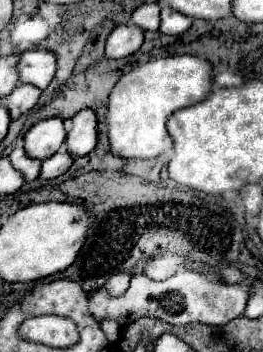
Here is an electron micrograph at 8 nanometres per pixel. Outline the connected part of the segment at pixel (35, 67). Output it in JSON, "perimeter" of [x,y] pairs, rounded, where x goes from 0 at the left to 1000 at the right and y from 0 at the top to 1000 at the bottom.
{"perimeter":[[[99,142],[68,165],[68,233],[167,256],[213,205],[213,165],[183,142]]]}

